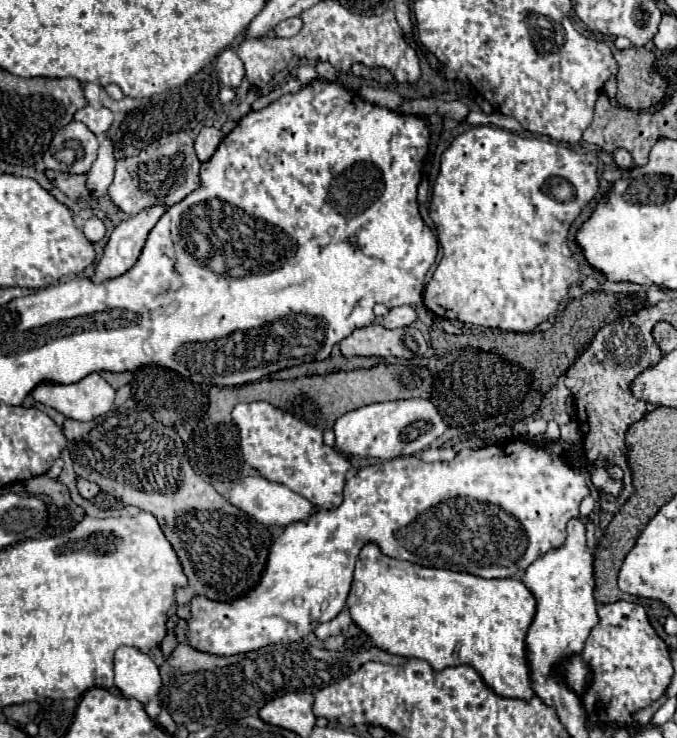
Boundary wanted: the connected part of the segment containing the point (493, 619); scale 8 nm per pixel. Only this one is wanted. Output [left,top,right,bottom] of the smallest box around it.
[347,542,535,700]

